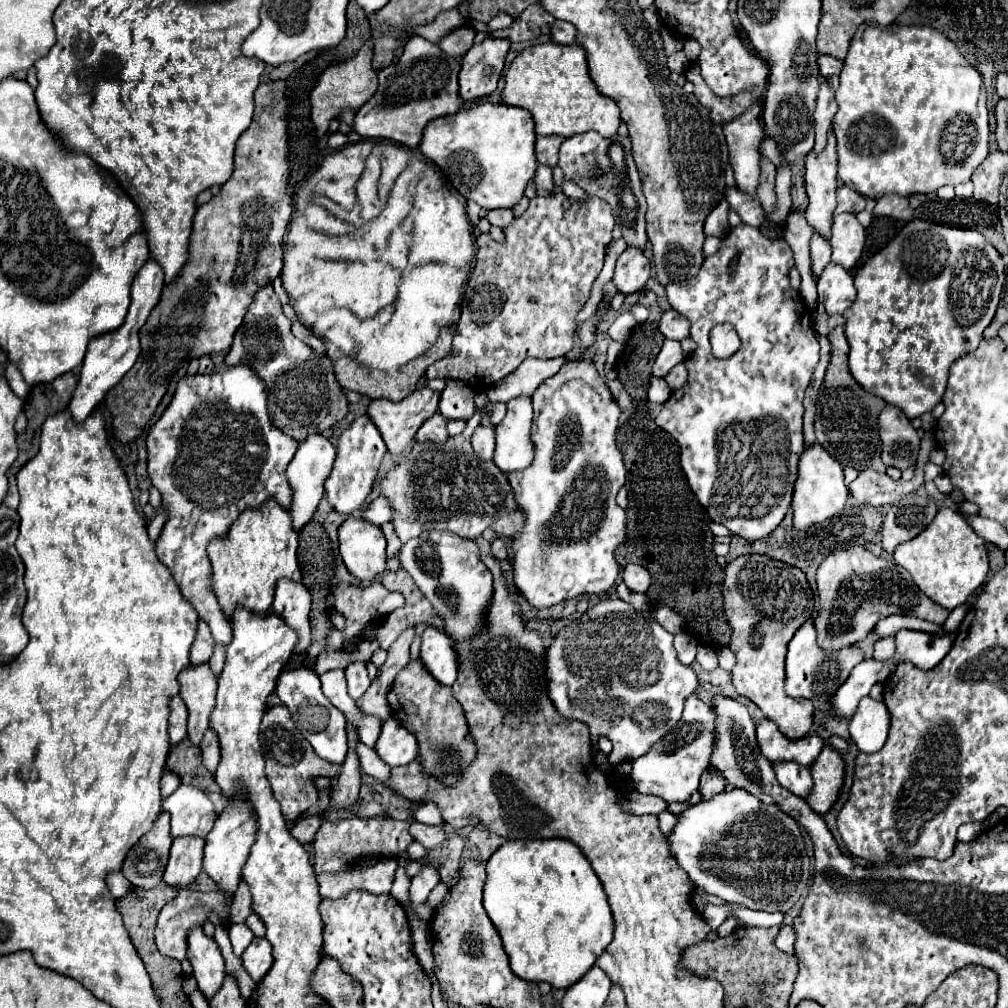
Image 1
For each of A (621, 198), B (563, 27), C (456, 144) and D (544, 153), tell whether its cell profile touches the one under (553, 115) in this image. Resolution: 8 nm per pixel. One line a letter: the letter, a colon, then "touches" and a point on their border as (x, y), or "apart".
A: touches (593, 131)
B: touches (562, 43)
C: touches (527, 111)
D: touches (551, 134)

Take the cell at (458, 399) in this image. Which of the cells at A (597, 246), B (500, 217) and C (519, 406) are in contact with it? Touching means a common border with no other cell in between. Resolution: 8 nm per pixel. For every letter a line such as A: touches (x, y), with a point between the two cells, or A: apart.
A: touches (463, 381)
B: apart
C: apart

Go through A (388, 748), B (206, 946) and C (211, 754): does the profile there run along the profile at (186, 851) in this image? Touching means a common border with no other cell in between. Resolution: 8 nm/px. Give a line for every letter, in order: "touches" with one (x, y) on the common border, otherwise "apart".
A: apart
B: apart
C: apart

